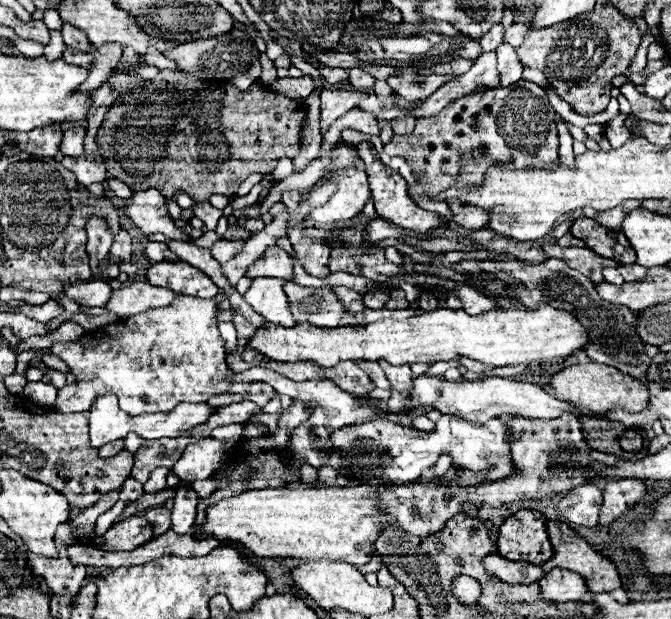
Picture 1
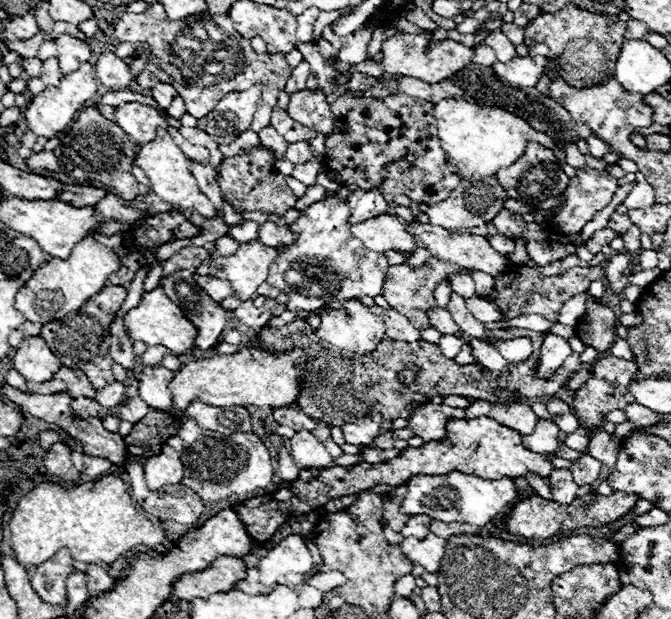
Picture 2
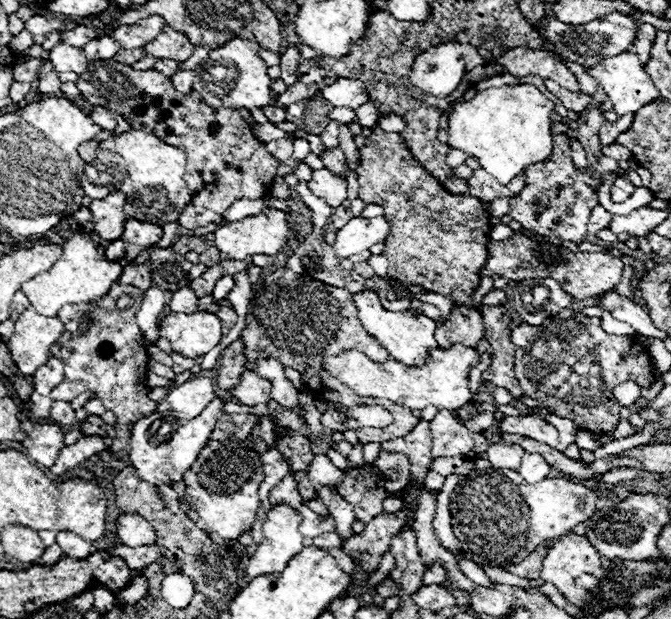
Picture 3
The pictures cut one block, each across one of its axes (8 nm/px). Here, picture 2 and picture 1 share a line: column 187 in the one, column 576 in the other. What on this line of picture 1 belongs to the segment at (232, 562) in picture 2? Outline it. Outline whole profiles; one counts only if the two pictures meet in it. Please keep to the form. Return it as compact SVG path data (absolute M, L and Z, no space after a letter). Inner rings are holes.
M550 570L544 578L538 580L542 588L542 596L552 602L578 602L588 588L584 586L584 578L572 574L568 570Z

